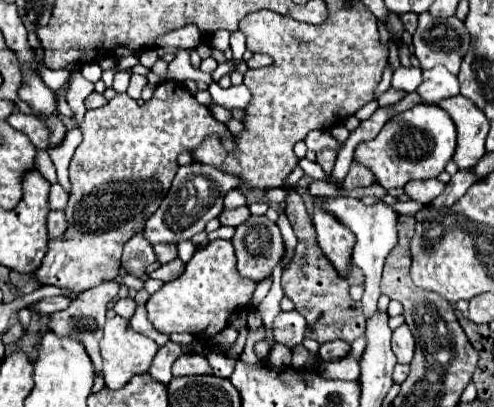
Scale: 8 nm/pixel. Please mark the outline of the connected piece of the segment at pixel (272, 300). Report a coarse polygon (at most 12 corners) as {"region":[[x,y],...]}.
{"region":[[281,261],[272,273],[272,286],[257,312],[266,326],[264,340],[272,347],[272,322],[284,296]]}

